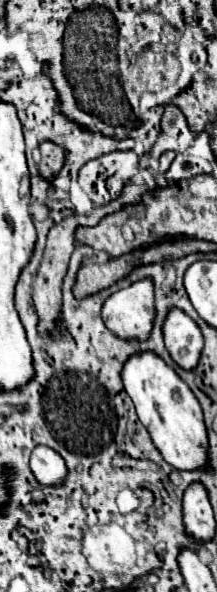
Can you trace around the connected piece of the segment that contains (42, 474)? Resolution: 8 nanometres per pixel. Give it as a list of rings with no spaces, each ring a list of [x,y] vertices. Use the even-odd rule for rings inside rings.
[[[36,446],[32,450],[30,470],[42,486],[60,486],[68,474],[64,458],[48,446]]]

